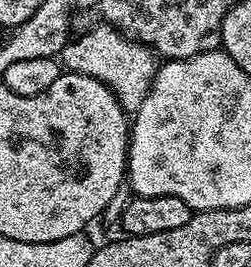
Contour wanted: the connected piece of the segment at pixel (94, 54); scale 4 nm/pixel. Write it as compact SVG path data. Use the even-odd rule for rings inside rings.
M99 22L96 28L89 29L84 36L77 36L68 39L62 50L62 67L68 72L89 74L105 82L105 86L115 95L124 113L134 114L138 111L143 99L149 94L151 80L155 77L156 53L124 36L118 28L113 28L106 22Z

